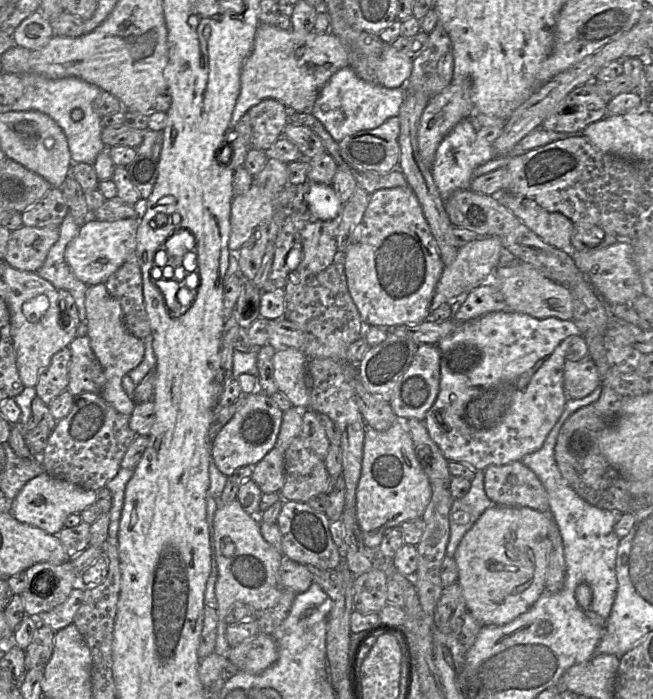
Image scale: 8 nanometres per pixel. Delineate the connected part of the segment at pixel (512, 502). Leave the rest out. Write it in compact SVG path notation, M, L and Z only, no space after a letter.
M521 461L491 465L483 471L485 492L495 505L549 512L549 498L543 484Z

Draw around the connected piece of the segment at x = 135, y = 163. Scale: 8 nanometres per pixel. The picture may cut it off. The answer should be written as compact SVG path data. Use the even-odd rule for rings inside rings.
M137 155L136 158L126 166L126 169L139 196L147 200L158 178L158 159L153 158L152 155Z

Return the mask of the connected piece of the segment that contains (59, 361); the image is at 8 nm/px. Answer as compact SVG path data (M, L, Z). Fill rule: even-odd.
M64 347L52 356L48 367L40 374L35 389L46 405L67 389L70 360L71 350Z

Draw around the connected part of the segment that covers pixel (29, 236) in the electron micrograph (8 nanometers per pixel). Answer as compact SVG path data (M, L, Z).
M22 225L11 231L3 260L15 269L36 272L58 239L59 227Z

